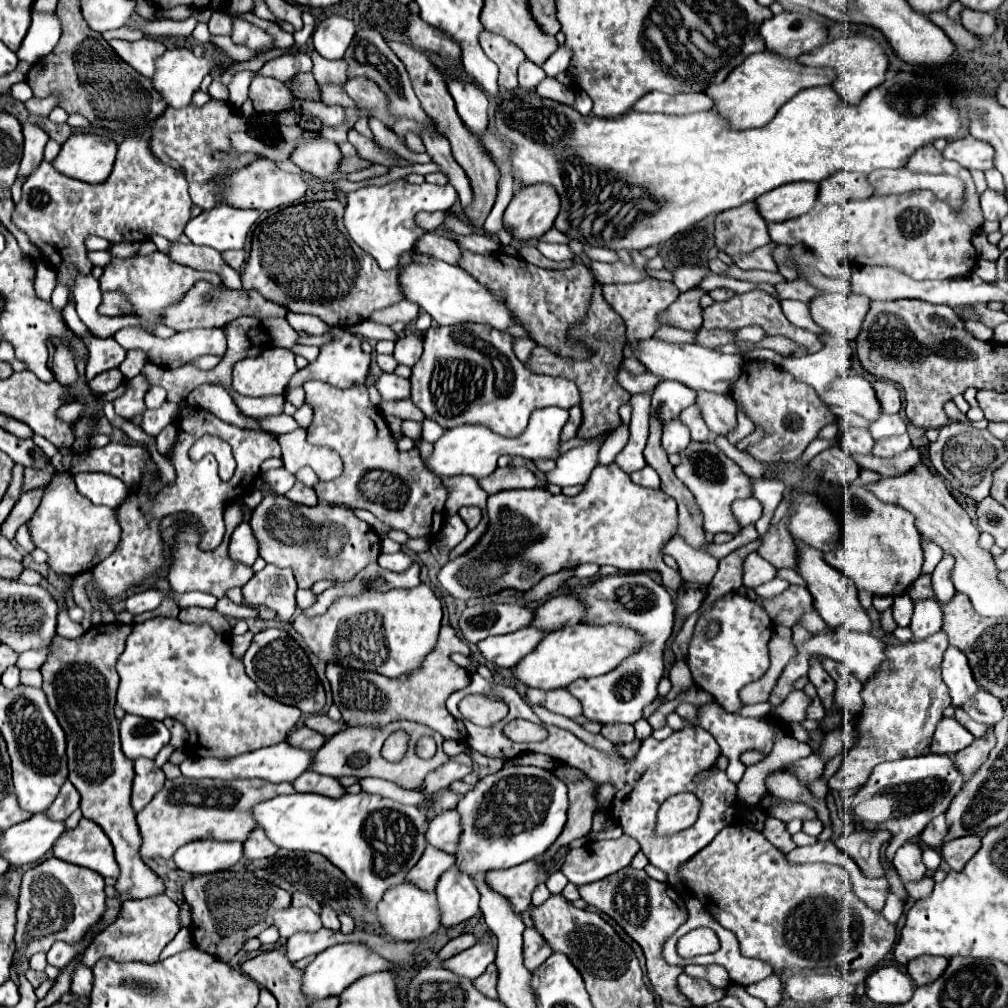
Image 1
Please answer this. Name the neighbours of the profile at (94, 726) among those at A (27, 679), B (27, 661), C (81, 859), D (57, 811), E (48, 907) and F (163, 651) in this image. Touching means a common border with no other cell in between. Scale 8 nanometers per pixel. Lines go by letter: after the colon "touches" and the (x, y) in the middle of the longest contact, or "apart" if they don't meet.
A: touches (42, 677)
B: touches (47, 654)
C: touches (109, 841)
D: touches (77, 791)
E: touches (104, 911)
F: touches (116, 665)

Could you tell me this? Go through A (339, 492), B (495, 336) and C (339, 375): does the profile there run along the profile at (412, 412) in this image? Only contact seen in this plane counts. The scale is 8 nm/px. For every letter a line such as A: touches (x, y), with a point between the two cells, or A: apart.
A: touches (380, 411)
B: touches (417, 407)
C: apart

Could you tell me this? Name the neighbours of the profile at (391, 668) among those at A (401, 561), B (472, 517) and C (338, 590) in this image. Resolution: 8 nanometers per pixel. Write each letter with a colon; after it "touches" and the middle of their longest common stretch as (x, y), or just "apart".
A: apart
B: apart
C: touches (359, 594)

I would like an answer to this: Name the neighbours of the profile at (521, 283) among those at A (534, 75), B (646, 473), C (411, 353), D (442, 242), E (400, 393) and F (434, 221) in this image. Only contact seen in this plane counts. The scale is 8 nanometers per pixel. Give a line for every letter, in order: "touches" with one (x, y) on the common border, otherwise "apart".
A: apart
B: apart
C: apart
D: touches (459, 255)
E: apart
F: apart

